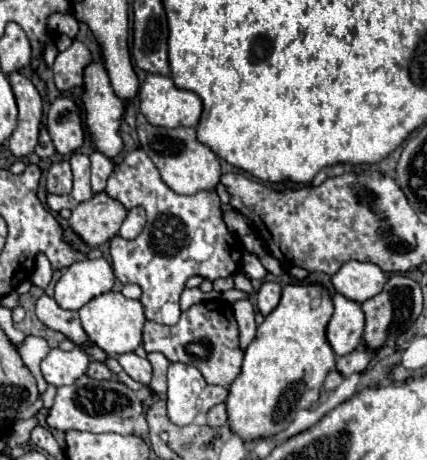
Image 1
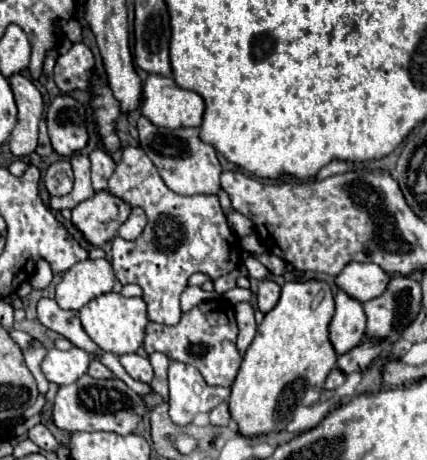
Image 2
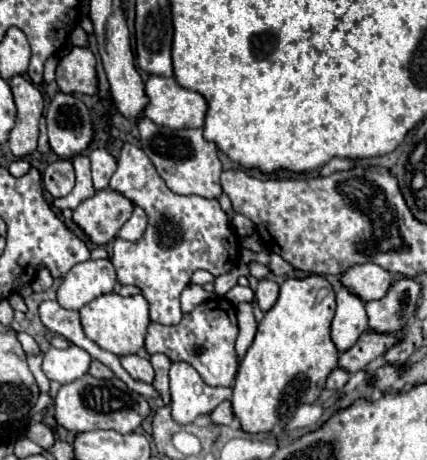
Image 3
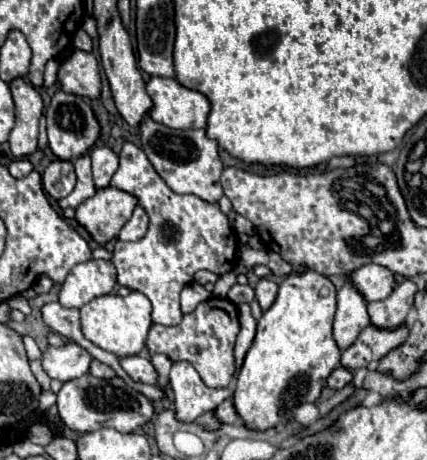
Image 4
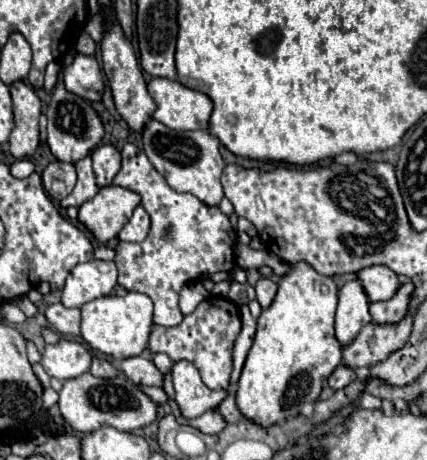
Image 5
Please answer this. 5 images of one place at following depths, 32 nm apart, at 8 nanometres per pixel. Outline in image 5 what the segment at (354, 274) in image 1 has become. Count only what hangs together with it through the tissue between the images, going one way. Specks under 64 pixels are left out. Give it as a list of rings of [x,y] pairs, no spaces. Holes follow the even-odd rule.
[[[384,266],[362,268],[360,272],[356,272],[356,280],[360,280],[370,302],[390,300],[400,286],[398,276],[390,268],[384,268]]]

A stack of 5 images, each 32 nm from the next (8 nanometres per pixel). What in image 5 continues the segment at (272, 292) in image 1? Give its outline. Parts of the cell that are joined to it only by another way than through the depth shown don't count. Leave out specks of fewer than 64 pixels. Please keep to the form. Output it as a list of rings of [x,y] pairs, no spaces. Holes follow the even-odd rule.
[[[260,278],[258,280],[258,284],[256,284],[256,300],[260,302],[262,310],[266,310],[272,304],[272,300],[276,296],[276,290],[278,290],[278,284],[274,280],[270,280],[270,278]]]

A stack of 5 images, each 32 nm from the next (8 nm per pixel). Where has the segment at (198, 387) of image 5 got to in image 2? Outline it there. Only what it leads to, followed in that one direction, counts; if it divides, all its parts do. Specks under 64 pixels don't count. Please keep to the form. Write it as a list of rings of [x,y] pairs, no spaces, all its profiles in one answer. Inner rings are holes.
[[[170,362],[168,388],[168,414],[178,426],[190,424],[196,414],[210,412],[230,396],[230,388],[208,386],[202,374],[184,362]]]

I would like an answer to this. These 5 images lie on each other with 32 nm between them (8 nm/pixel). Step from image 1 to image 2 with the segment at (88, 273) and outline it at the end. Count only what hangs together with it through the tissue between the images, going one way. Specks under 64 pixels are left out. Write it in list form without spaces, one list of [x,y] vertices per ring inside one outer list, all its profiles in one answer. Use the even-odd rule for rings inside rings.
[[[88,258],[64,272],[62,282],[56,286],[56,302],[64,310],[80,310],[92,298],[112,292],[114,282],[112,264],[106,258]]]

